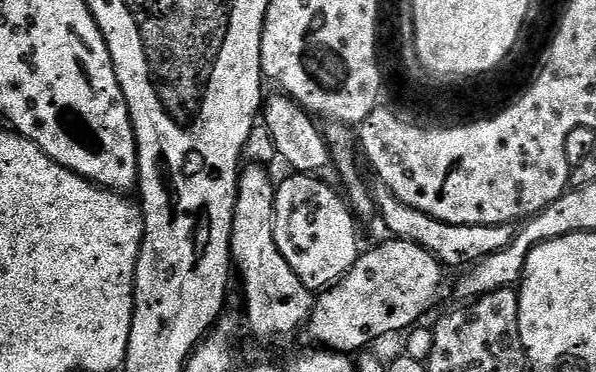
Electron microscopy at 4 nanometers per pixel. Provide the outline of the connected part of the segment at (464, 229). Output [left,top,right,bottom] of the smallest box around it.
[372,181,516,269]

